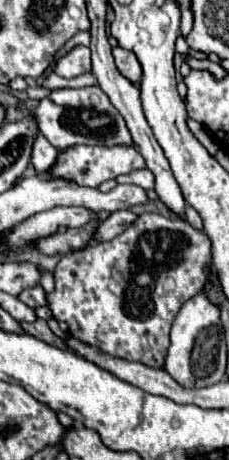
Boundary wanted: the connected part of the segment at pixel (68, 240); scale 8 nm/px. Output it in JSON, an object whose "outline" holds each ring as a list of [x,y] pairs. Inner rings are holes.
{"outline":[[[101,211],[98,213],[98,217],[94,217],[90,223],[86,223],[86,227],[66,229],[64,233],[54,233],[46,239],[40,239],[38,249],[46,255],[54,255],[54,253],[62,255],[62,253],[68,253],[68,251],[74,251],[74,249],[82,249],[90,241],[96,225],[100,225],[104,219],[108,218],[108,215],[110,215],[108,211]]]}

